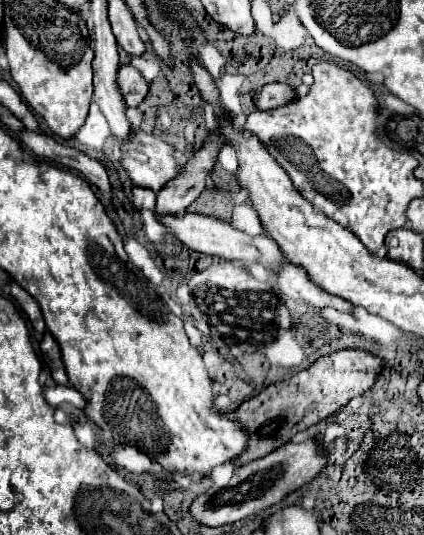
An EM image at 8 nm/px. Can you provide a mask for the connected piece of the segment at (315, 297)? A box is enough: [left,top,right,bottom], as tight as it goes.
[271,262,351,312]

